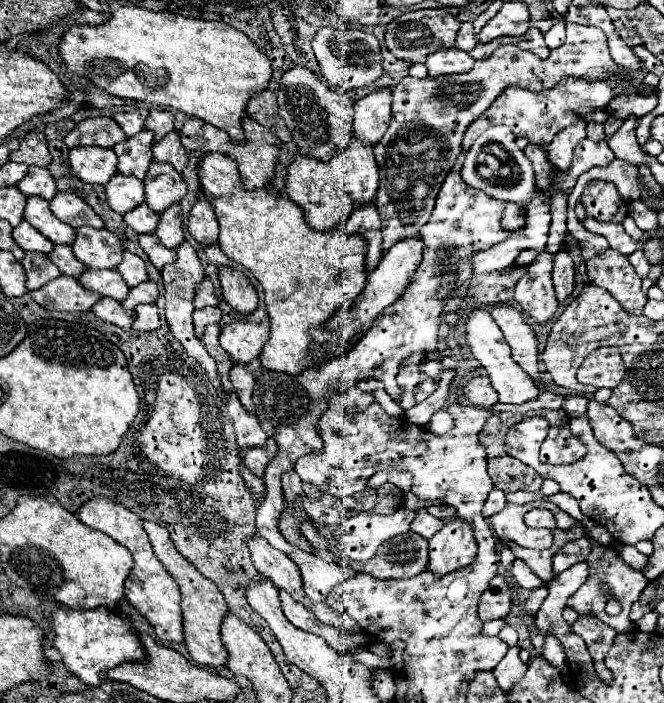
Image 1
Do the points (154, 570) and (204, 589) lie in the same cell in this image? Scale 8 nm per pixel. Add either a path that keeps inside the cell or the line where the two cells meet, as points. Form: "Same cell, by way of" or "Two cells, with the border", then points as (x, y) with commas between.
Two cells, with the border (143, 521), (143, 528), (148, 534), (155, 556), (162, 562), (162, 565), (166, 567), (168, 573), (172, 575), (179, 585), (184, 624), (183, 644)

